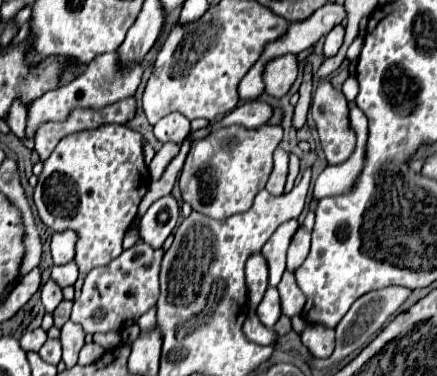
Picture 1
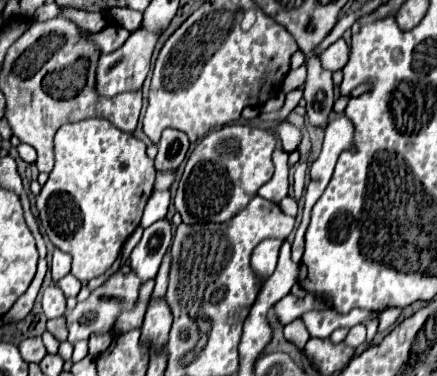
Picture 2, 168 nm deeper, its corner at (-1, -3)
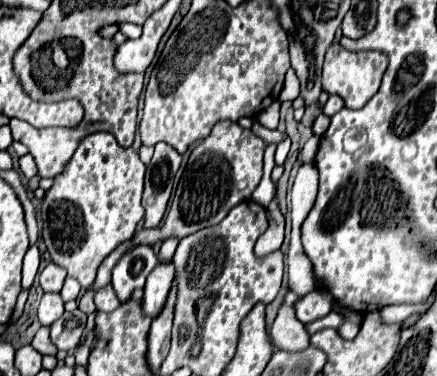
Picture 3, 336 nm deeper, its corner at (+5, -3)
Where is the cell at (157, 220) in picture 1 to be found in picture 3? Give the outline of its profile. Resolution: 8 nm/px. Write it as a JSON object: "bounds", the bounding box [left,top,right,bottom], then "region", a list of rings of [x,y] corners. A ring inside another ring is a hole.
{"bounds":[112,244,158,302],"region":[[[138,244],[126,252],[112,270],[112,286],[120,302],[126,302],[134,288],[144,288],[148,274],[158,264],[150,244]]]}

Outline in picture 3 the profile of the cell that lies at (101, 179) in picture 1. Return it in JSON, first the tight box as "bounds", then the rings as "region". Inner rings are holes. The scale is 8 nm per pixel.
{"bounds":[40,132,146,288],"region":[[[94,132],[80,140],[74,156],[68,160],[62,174],[54,176],[52,188],[46,190],[40,206],[42,240],[52,256],[52,262],[66,268],[68,276],[78,280],[82,288],[90,288],[102,260],[118,244],[134,236],[134,228],[144,216],[144,208],[142,208],[144,172],[146,172],[146,166],[138,158],[138,152],[132,146],[122,148],[110,132]]]}

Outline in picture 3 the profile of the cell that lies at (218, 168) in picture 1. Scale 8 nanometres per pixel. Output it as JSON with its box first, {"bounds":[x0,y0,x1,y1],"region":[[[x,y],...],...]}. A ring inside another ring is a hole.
{"bounds":[152,122,264,240],"region":[[[218,122],[212,128],[210,136],[190,152],[186,170],[182,172],[182,178],[176,186],[166,222],[152,232],[156,232],[160,240],[166,240],[170,236],[184,238],[206,226],[220,224],[226,214],[240,202],[248,200],[258,186],[262,178],[264,148],[264,140],[252,134],[252,130],[246,130],[236,122]]]}

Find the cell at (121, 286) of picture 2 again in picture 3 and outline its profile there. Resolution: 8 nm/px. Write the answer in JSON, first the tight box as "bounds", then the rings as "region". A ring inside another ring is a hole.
{"bounds":[50,310,86,350],"region":[[[82,310],[64,312],[52,326],[50,338],[60,350],[72,350],[78,346],[84,330],[86,330],[86,314]]]}

